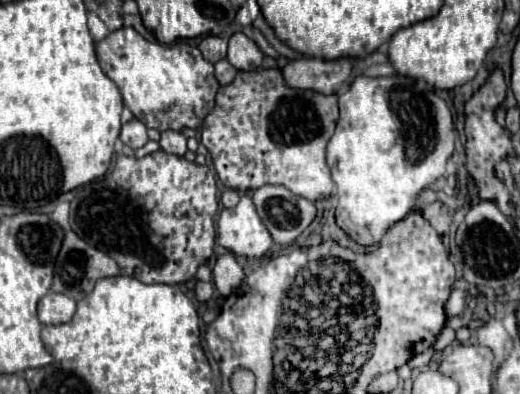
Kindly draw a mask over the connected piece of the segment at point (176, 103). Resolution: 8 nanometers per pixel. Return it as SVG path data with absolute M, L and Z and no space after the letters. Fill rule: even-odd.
M122 27L118 31L112 31L100 43L96 43L95 51L102 71L118 85L124 109L130 109L138 121L146 123L146 127L158 131L166 129L180 131L182 127L200 127L204 117L214 109L214 97L220 85L214 77L214 65L202 57L198 47L192 47L188 43L174 43L174 45L150 43L134 27Z

